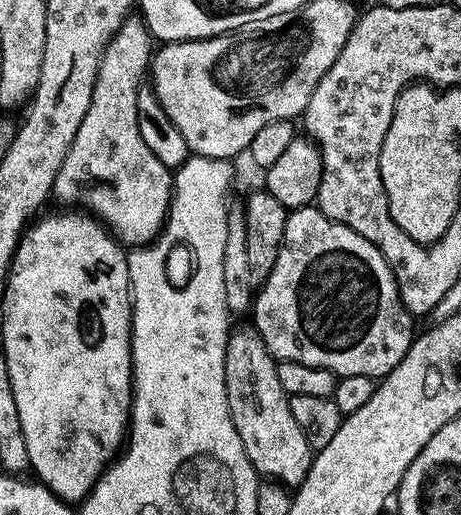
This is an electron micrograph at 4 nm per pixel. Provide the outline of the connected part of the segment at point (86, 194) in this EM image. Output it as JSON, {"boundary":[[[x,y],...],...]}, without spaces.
{"boundary":[[[131,16],[127,18],[126,23],[118,29],[116,36],[106,46],[106,52],[98,69],[96,88],[92,90],[92,104],[88,104],[88,113],[84,116],[79,131],[76,132],[76,140],[72,140],[72,148],[68,148],[68,156],[64,156],[64,164],[60,164],[60,172],[56,172],[56,184],[53,193],[55,199],[59,198],[60,201],[66,202],[62,204],[73,204],[101,220],[119,243],[130,248],[144,246],[157,239],[162,232],[162,227],[166,224],[166,216],[170,212],[170,201],[174,197],[174,174],[171,167],[160,164],[160,160],[156,160],[156,152],[152,152],[152,148],[148,148],[148,144],[144,144],[144,136],[140,136],[140,128],[138,127],[138,92],[144,85],[142,77],[145,74],[147,77],[152,66],[152,45],[150,46],[150,42],[152,43],[152,35],[145,21],[141,17]]]}

